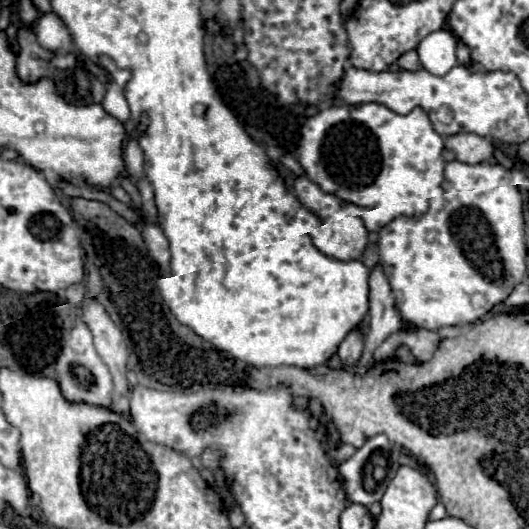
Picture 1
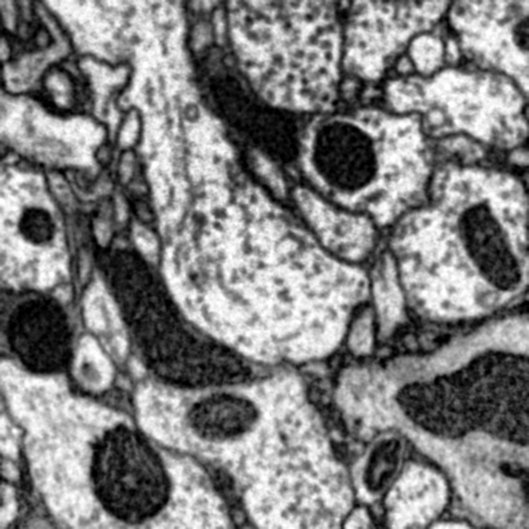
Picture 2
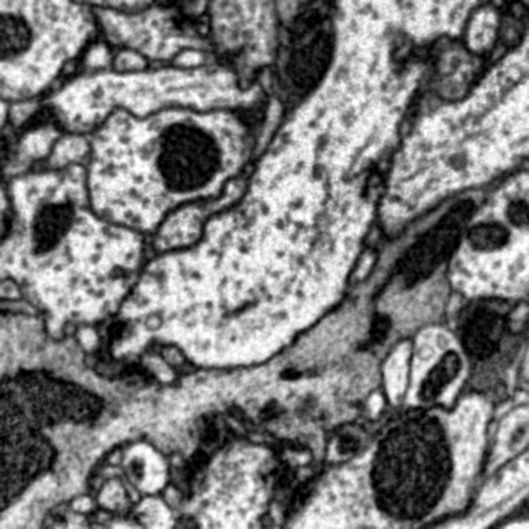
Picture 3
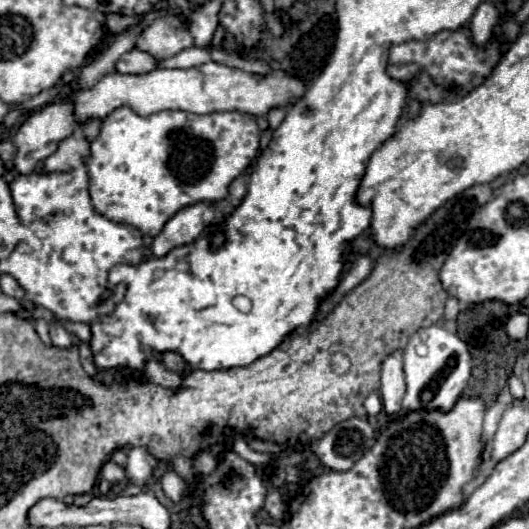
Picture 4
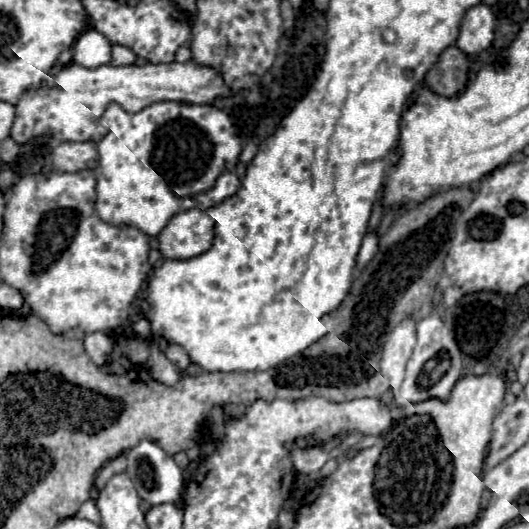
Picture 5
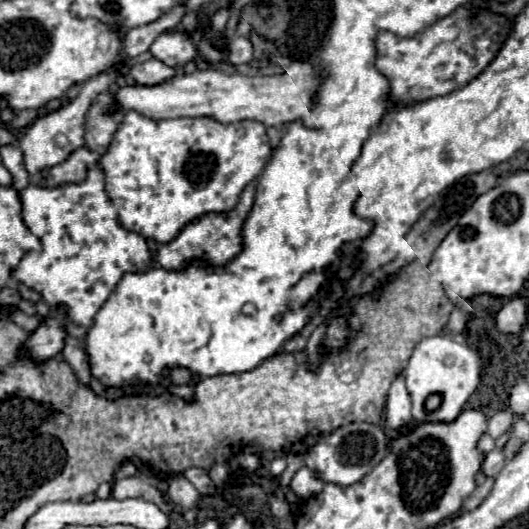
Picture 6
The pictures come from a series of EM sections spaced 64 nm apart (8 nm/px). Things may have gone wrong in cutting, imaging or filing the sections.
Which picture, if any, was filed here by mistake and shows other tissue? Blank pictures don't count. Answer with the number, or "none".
none

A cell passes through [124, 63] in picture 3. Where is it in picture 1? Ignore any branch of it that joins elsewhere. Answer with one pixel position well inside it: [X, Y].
[409, 62]

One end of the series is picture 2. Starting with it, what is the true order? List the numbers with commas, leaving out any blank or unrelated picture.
2, 1, 5, 3, 4, 6

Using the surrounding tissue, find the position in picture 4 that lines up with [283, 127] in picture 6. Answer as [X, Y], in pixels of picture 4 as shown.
[276, 119]

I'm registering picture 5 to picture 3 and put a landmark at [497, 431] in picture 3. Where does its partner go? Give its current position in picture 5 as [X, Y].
[491, 426]

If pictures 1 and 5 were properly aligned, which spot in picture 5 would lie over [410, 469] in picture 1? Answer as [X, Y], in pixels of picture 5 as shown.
[116, 472]

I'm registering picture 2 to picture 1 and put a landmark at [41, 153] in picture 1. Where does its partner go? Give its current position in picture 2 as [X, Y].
[33, 155]

